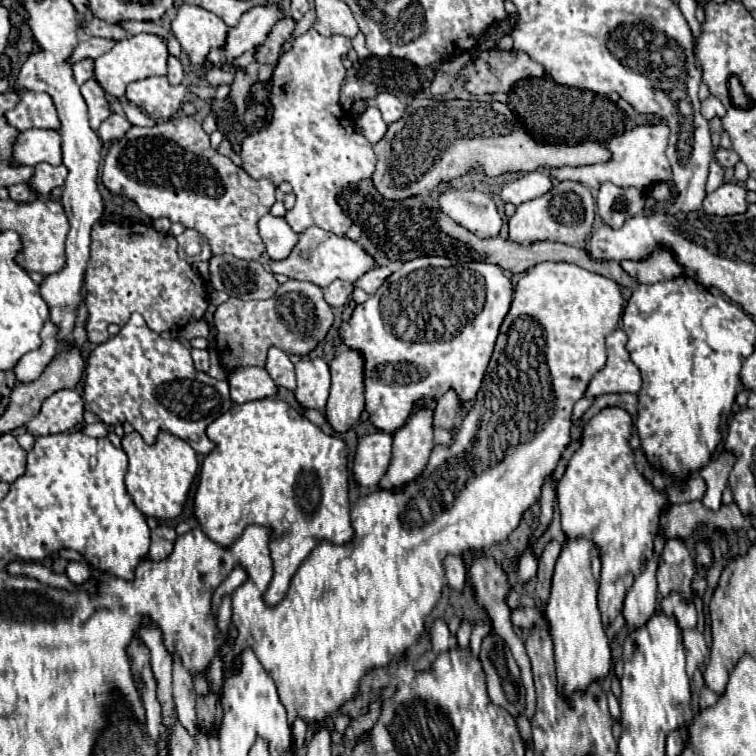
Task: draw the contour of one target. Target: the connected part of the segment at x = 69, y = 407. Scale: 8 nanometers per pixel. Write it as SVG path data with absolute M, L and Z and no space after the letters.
M62 389L42 403L40 413L26 423L26 429L34 437L56 435L74 429L84 421L84 401L78 391Z

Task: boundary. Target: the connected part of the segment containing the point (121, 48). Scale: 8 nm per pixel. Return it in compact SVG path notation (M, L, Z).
M140 33L134 35L130 39L122 39L118 41L106 55L98 57L94 61L94 79L100 83L100 87L114 95L114 97L122 97L126 91L126 85L132 81L140 81L146 77L160 77L166 75L166 67L168 67L168 43L164 37L154 35L154 33Z

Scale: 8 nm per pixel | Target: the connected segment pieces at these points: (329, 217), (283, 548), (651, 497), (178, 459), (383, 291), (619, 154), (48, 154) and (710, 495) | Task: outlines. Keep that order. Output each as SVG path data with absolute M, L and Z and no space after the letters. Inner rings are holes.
M316 29L306 31L300 35L292 49L284 53L272 73L272 89L270 89L270 109L264 125L256 127L252 133L248 133L242 139L242 169L252 179L268 179L274 187L280 187L282 183L290 183L296 195L296 205L292 211L286 213L288 225L296 233L304 233L308 227L316 225L324 231L330 231L338 237L342 237L348 227L352 225L348 217L344 217L340 205L336 203L336 193L342 191L348 185L356 185L358 181L372 177L374 173L374 151L372 143L354 127L352 117L342 111L340 107L340 85L346 77L346 69L342 65L342 53L348 53L350 39L332 35L322 37L316 33Z
M276 397L232 405L228 413L208 425L206 433L216 447L200 469L194 515L200 519L202 531L224 547L232 545L250 523L274 529L269 545L274 577L264 601L278 605L290 579L322 539L346 545L354 537L348 497L348 445L338 435L326 435Z
M604 407L594 415L582 431L582 447L572 455L564 477L558 483L558 509L562 515L562 529L568 537L592 537L602 555L602 577L598 591L598 605L602 611L602 621L608 625L620 611L636 573L644 567L644 561L652 557L652 543L660 529L660 513L668 507L668 497L656 491L648 479L638 471L634 461L634 451L630 447L632 419L628 411L620 407Z
M136 431L122 439L122 449L130 463L126 473L126 489L138 511L154 519L176 519L186 505L188 491L198 473L196 451L186 441L168 433L160 433L154 445L146 445Z
M418 257L406 261L400 271L392 273L366 303L356 305L350 321L340 327L340 337L350 349L358 349L366 363L364 395L370 421L378 429L394 433L406 423L414 405L422 399L438 399L448 389L454 389L460 401L472 401L482 385L484 369L492 357L494 343L512 297L514 287L510 279L498 265L490 263L458 263L448 257Z
M658 123L658 125L638 125L638 127L632 127L632 129L628 129L628 131L610 139L608 149L614 155L612 161L608 161L604 165L588 165L588 167L550 167L550 175L556 181L574 179L574 181L580 181L582 185L588 185L592 189L598 189L602 183L610 181L618 187L636 187L640 191L646 191L654 183L672 179L670 163L668 163L668 157L666 157L668 137L670 137L670 129L662 123Z
M28 129L18 133L14 145L12 145L12 161L10 165L22 167L22 165L38 165L38 163L50 163L60 165L62 163L62 151L60 151L60 133L50 129Z
M726 453L726 455L712 455L710 461L698 471L700 477L708 485L708 491L702 499L702 505L706 509L720 509L720 505L722 505L720 497L722 497L722 491L726 489L726 485L728 485L730 469L732 469L732 455ZM718 461L720 461L720 465L716 465Z

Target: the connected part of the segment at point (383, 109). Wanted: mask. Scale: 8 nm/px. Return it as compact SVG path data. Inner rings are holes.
M378 93L378 95L374 97L374 105L380 109L382 119L384 119L386 123L394 123L394 121L400 119L402 113L404 113L404 105L402 105L394 95L390 95L390 93Z

